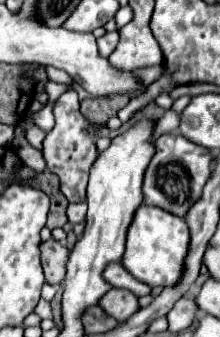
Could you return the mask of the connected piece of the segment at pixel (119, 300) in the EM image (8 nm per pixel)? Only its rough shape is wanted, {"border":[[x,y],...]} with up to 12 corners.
{"border":[[110,289],[100,307],[118,321],[140,309],[138,297]]}

